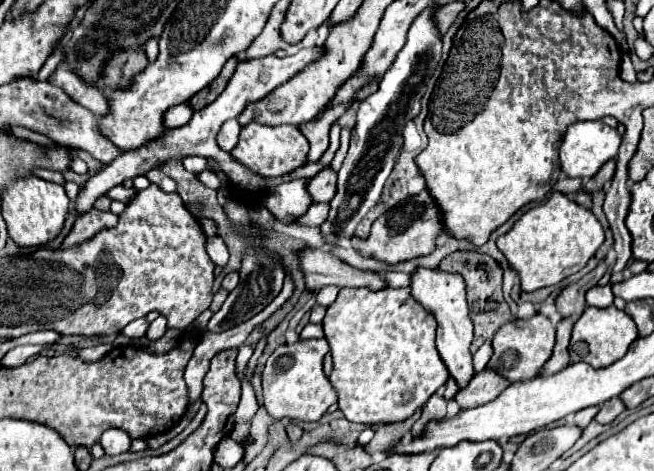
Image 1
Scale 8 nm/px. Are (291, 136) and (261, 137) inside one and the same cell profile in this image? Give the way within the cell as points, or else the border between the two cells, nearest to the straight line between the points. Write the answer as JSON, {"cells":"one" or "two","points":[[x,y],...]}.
{"cells":"one","points":[[277,145]]}

